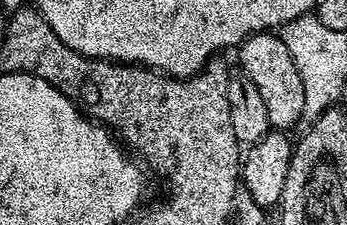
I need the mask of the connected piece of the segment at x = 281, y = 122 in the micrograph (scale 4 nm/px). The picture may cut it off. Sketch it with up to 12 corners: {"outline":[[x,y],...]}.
{"outline":[[281,35],[242,41],[241,75],[256,85],[271,129],[290,130],[306,103]]}

